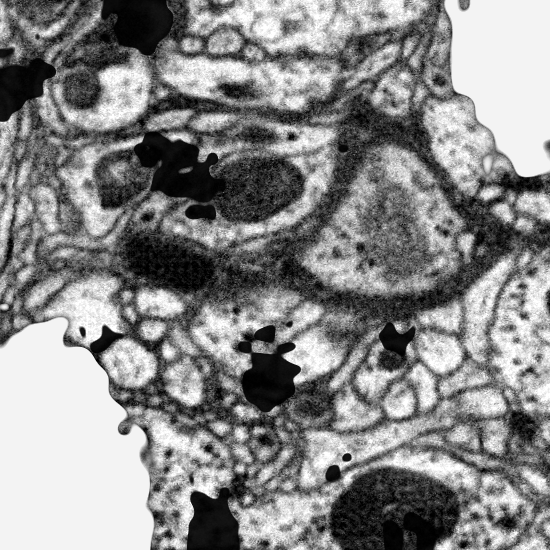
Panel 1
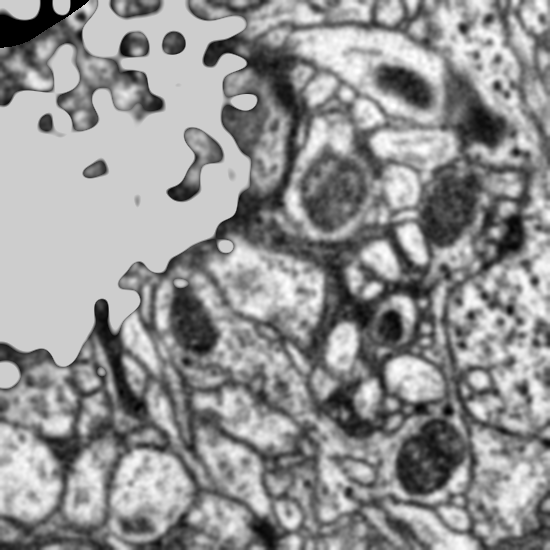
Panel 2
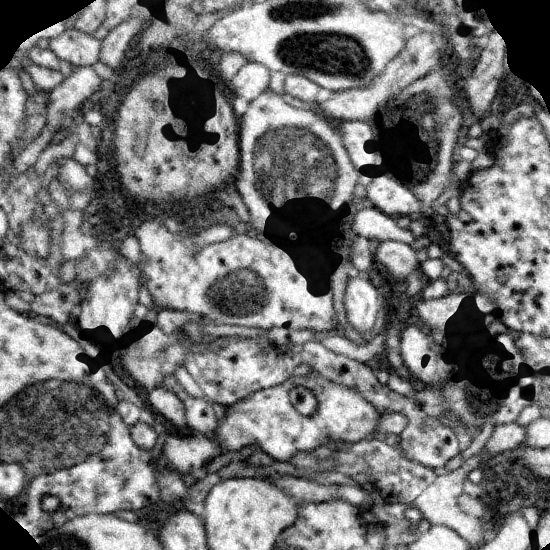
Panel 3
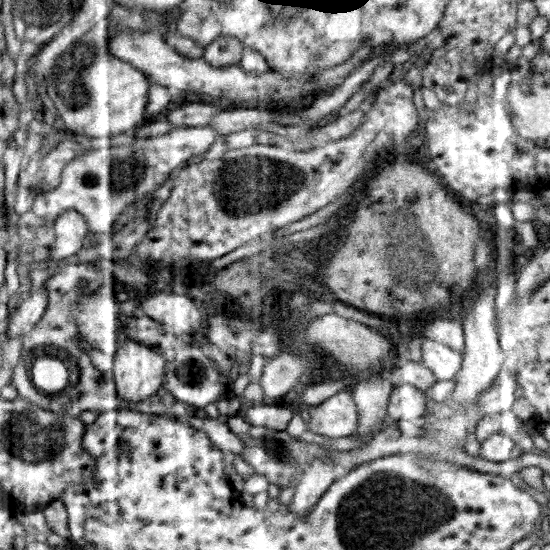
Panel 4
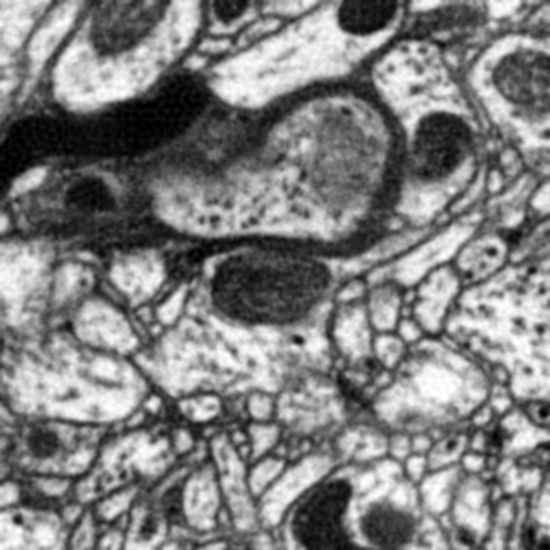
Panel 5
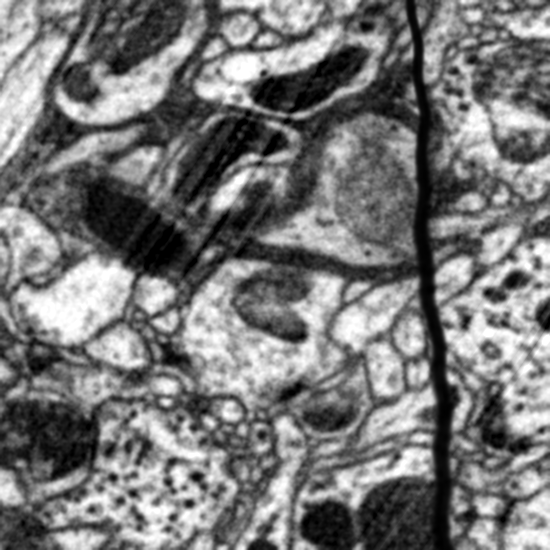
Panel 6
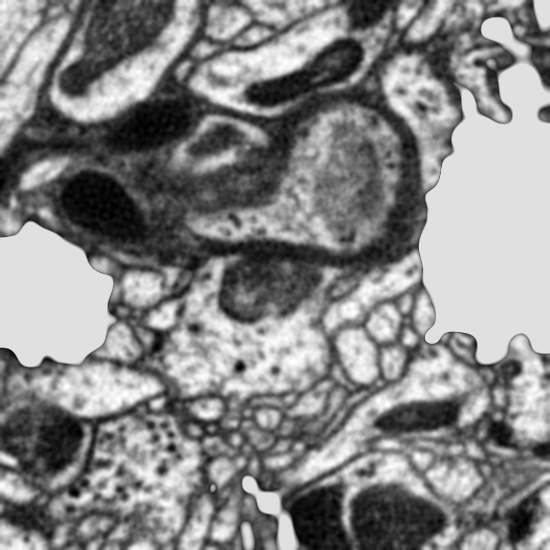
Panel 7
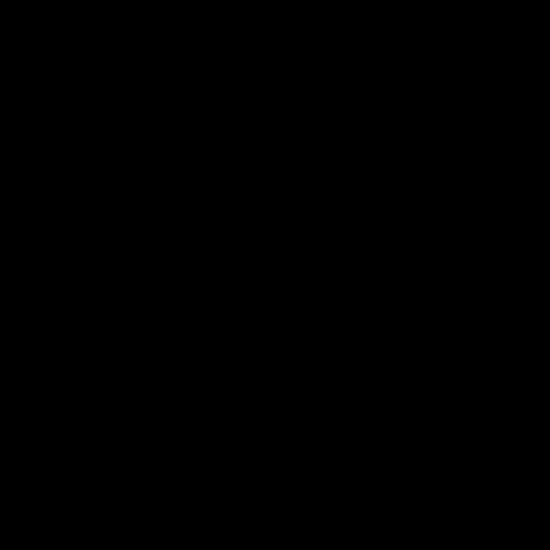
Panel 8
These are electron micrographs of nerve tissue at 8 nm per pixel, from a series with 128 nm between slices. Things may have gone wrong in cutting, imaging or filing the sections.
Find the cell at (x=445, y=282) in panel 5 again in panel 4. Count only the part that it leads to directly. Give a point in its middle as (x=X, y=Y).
(x=443, y=362)

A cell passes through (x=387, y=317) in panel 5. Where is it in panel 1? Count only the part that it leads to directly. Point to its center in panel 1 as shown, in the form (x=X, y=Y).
(x=388, y=359)

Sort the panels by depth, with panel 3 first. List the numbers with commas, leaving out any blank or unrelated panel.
3, 2, 4, 1, 6, 7, 5

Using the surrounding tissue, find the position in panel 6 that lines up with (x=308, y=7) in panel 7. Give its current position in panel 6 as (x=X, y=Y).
(x=320, y=7)

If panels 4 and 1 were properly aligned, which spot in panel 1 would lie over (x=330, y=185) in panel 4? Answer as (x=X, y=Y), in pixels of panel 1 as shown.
(x=330, y=185)

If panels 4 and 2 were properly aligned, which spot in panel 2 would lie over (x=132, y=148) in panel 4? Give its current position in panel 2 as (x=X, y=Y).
(x=188, y=446)

